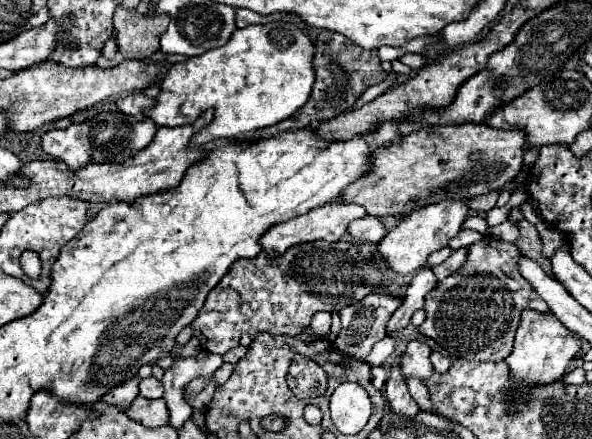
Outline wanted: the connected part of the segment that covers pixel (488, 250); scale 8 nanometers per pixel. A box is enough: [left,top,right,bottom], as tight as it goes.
[419,235,549,361]

